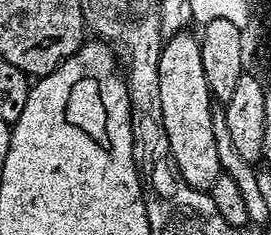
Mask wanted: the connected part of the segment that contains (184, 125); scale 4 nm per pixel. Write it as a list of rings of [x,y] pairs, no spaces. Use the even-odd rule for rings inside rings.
[[[176,34],[160,47],[158,60],[158,88],[162,95],[162,120],[166,124],[166,136],[170,136],[170,152],[176,161],[178,172],[190,188],[211,191],[214,180],[222,173],[218,160],[217,145],[214,140],[213,121],[214,99],[206,84],[206,72],[202,68],[202,48],[200,39],[193,34]]]

